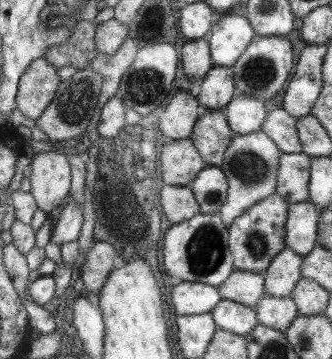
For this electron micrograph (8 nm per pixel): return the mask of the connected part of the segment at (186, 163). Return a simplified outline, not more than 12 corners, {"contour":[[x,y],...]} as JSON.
{"contour":[[190,138],[161,149],[165,185],[191,185],[207,166]]}

